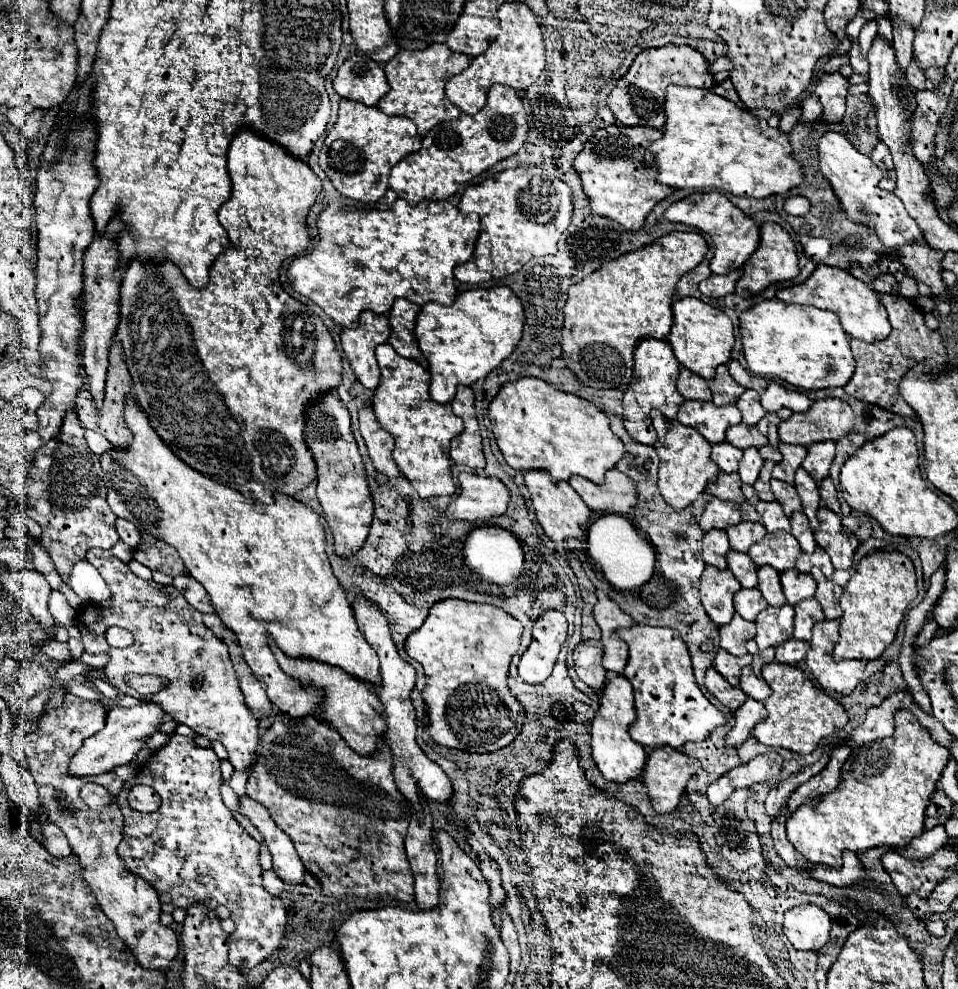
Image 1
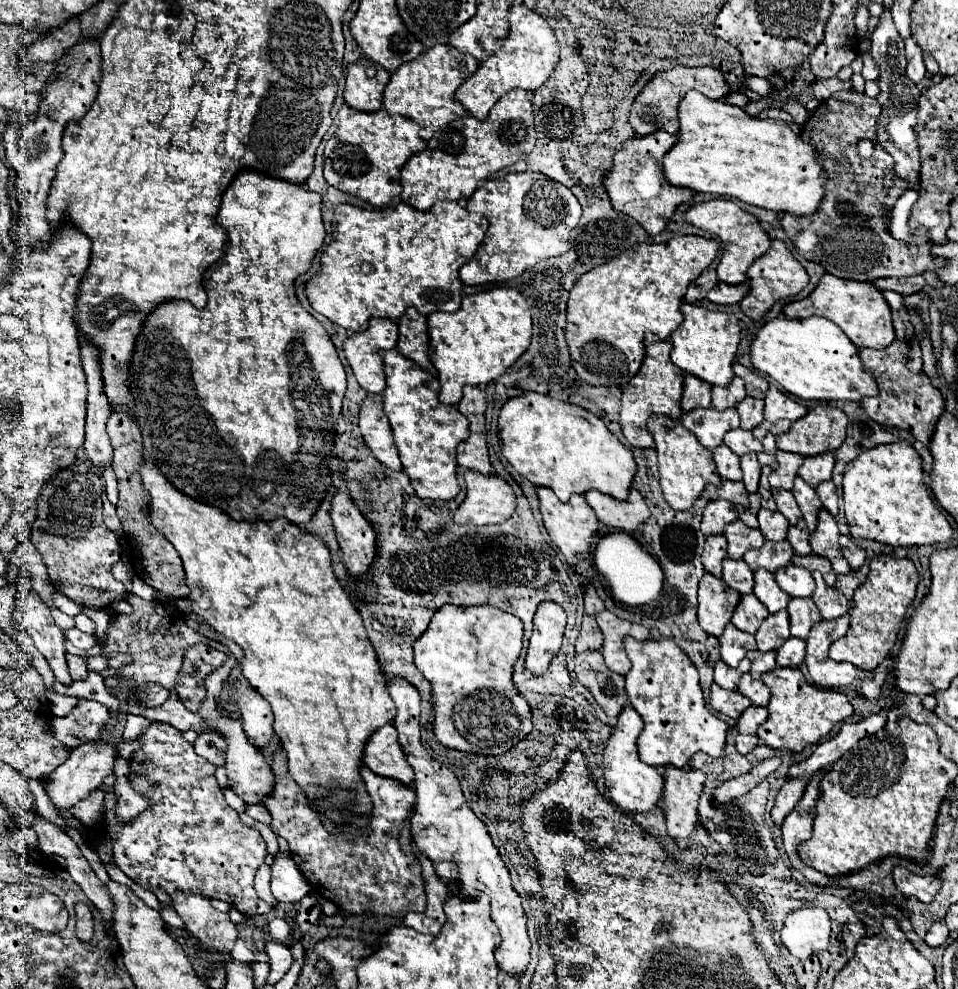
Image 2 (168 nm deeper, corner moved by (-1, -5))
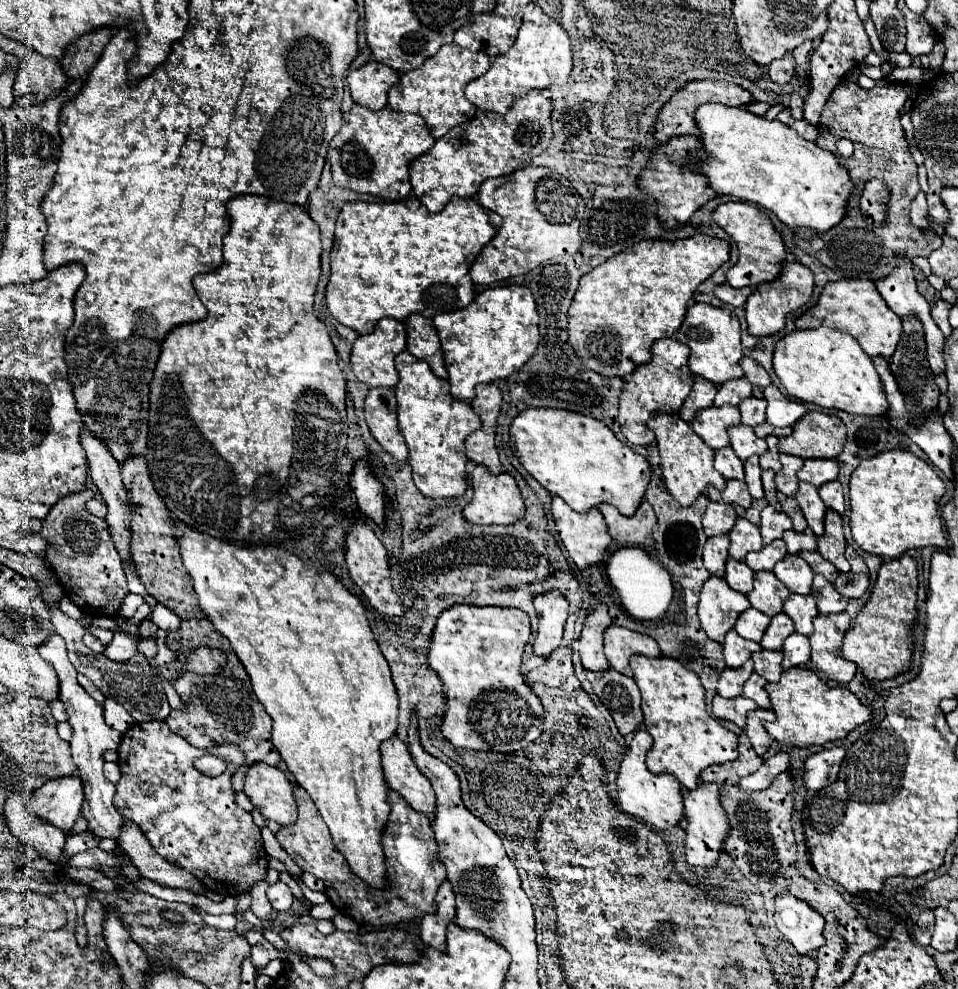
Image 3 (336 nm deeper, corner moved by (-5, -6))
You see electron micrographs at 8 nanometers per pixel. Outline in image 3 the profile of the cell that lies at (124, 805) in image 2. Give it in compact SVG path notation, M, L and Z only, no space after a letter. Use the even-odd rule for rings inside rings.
M123 819L117 843L123 851L127 851L133 865L139 869L141 877L147 877L147 879L159 883L161 887L187 889L197 895L205 893L205 887L189 871L183 871L183 869L175 867L173 863L165 861L161 855L155 855L153 847L143 837L143 831L131 819Z

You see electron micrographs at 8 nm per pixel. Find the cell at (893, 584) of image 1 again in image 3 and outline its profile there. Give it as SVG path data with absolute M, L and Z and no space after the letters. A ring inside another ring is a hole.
M909 555L885 561L879 569L869 601L863 605L853 625L845 633L841 657L853 661L867 679L889 679L907 671L911 659L909 629L917 617L917 563Z

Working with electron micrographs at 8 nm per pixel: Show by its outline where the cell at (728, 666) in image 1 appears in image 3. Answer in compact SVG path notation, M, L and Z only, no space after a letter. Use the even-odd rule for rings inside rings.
M747 661L743 667L739 669L723 669L723 673L719 675L717 681L717 693L721 697L739 697L743 691L743 683L751 677L753 673L753 663Z

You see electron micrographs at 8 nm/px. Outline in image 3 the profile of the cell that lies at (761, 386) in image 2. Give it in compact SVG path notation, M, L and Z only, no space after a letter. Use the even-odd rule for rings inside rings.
M743 357L741 359L741 367L743 367L743 371L745 371L745 377L751 381L751 385L753 385L753 395L755 397L761 397L763 395L763 389L767 387L767 385L771 385L771 377L767 375L767 371L759 365L759 363L755 363L753 359L749 359L749 357Z

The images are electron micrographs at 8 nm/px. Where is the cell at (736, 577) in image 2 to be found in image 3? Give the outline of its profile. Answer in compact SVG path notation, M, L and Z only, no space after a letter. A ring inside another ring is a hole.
M727 559L727 571L725 571L725 581L729 583L731 589L739 591L739 593L749 593L753 589L753 571L747 567L747 563L743 561L735 561L735 559Z

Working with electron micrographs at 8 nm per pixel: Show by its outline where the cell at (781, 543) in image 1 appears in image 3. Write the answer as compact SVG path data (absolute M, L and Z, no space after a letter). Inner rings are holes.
M775 539L769 545L763 545L761 551L757 553L749 553L745 557L745 563L753 569L753 571L761 571L761 569L773 569L777 561L781 561L787 555L787 547L783 539Z

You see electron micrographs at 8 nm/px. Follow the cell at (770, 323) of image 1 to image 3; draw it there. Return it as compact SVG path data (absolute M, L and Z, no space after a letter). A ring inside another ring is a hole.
M819 327L819 329L797 329L785 337L781 337L773 351L773 369L779 377L781 385L787 389L787 393L799 401L815 403L825 409L843 409L847 413L855 415L885 415L887 411L887 397L881 383L879 373L873 367L873 361L869 355L863 355L863 349L851 335Z

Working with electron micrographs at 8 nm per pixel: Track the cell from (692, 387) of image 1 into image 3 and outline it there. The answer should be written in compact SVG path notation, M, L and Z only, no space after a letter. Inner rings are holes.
M695 377L695 385L689 393L689 397L685 399L679 415L683 421L691 423L691 419L695 417L695 413L699 409L705 409L705 407L711 407L713 405L713 397L717 393L717 385L713 385L711 381L703 379L703 377Z

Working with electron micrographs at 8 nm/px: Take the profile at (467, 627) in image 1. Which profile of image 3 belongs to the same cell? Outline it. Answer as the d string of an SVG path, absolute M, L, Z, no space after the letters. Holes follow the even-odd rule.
M453 605L439 615L435 631L431 635L427 663L439 675L445 689L447 713L443 715L441 733L453 747L493 753L519 751L521 747L527 747L527 743L539 739L539 721L543 721L543 706L539 703L539 697L531 691L531 687L525 685L523 675L519 671L529 637L531 637L529 617L513 607L509 609L509 607Z

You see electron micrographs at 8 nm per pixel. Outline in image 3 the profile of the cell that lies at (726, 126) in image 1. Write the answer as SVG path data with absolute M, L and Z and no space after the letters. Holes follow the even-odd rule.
M703 103L695 111L695 125L699 127L699 139L703 143L701 157L687 157L681 169L705 175L709 187L715 193L733 195L741 201L765 207L775 213L777 219L787 227L811 227L817 233L823 233L843 219L853 183L831 151L825 151L817 143L801 139L791 127L783 125L781 121L767 121L765 117L749 113L745 107Z

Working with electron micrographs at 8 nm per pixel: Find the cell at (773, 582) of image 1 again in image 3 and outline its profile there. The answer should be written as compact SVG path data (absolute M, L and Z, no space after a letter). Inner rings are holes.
M759 571L755 573L755 587L747 597L755 609L773 617L783 609L789 589L775 577L773 571Z

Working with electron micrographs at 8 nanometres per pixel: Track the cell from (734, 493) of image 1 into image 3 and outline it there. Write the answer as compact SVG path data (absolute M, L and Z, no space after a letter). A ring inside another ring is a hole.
M727 481L727 485L725 485L725 489L721 491L721 497L723 497L723 503L737 503L737 505L741 505L741 507L745 507L745 509L749 509L751 507L751 495L749 495L749 491L747 491L747 485L743 483L743 481Z

